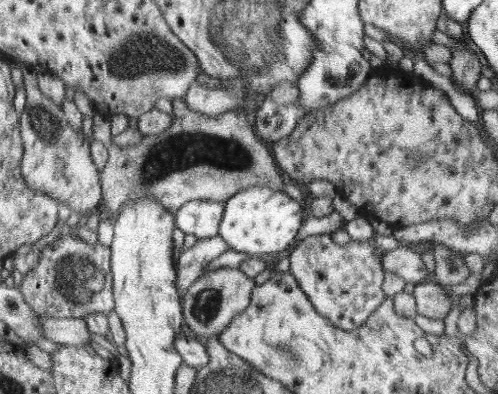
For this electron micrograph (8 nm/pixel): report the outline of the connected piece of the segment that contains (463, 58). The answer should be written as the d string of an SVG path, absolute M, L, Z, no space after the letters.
M450 49L452 58L450 67L452 68L453 81L459 90L471 93L478 79L481 77L481 63L476 55L467 49Z

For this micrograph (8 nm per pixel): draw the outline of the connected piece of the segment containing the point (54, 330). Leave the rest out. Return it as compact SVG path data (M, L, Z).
M41 317L42 334L59 345L93 345L85 319Z

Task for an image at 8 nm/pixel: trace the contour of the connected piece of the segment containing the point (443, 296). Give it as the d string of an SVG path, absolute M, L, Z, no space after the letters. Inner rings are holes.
M429 280L416 285L413 295L416 299L418 314L426 318L442 319L451 311L453 302L438 282Z

